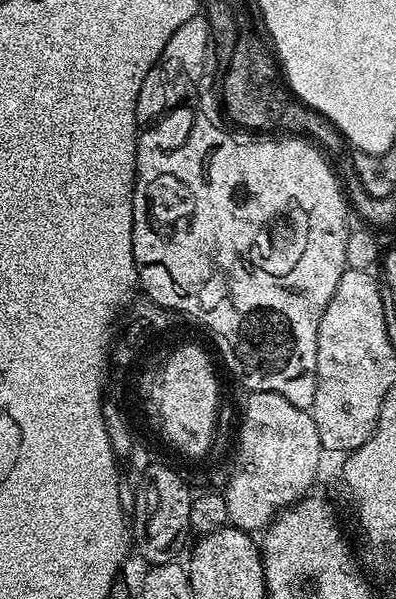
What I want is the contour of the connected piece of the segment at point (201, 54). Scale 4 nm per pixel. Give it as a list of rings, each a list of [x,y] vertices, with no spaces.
[[[196,16],[185,20],[185,24],[181,24],[181,28],[173,32],[169,44],[165,44],[163,54],[155,63],[155,67],[145,76],[145,84],[141,84],[135,109],[139,125],[139,151],[135,157],[138,181],[135,184],[135,192],[139,196],[133,200],[133,256],[135,265],[139,267],[139,286],[142,293],[157,305],[178,311],[183,316],[188,314],[189,317],[204,322],[227,345],[223,354],[231,361],[236,376],[247,385],[248,391],[277,392],[285,396],[289,404],[297,404],[297,408],[310,411],[313,396],[317,392],[315,369],[317,332],[321,316],[344,270],[348,269],[345,256],[348,199],[345,197],[344,187],[339,187],[326,156],[322,154],[324,151],[314,141],[303,136],[243,136],[247,138],[239,139],[223,127],[224,119],[221,117],[216,95],[215,98],[211,95],[211,70],[207,67],[207,57],[210,59],[212,54],[211,29],[206,17]]]

